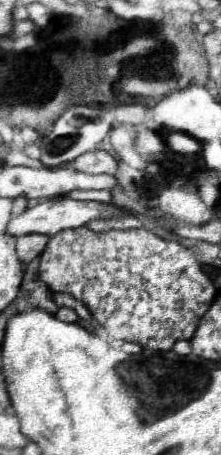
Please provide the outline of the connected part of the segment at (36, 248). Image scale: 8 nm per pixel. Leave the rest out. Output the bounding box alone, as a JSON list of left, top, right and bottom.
[16,235,48,263]

